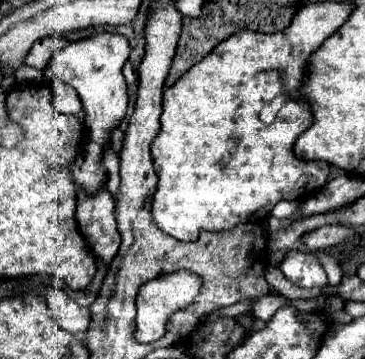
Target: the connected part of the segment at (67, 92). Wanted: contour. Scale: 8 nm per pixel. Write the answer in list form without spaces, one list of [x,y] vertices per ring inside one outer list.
[[[53,80],[50,82],[50,88],[53,94],[52,104],[64,112],[64,114],[80,114],[82,112],[82,102],[76,94],[74,88],[66,86],[64,82]]]

